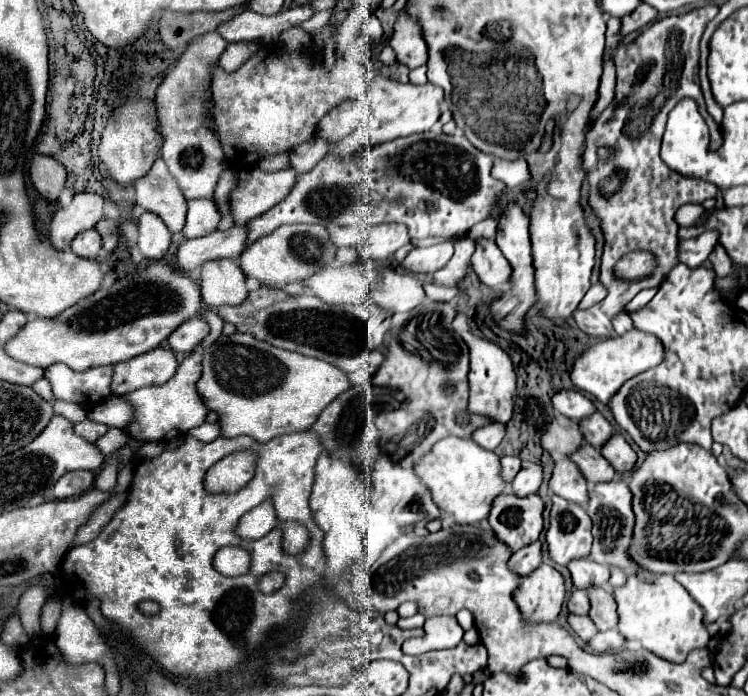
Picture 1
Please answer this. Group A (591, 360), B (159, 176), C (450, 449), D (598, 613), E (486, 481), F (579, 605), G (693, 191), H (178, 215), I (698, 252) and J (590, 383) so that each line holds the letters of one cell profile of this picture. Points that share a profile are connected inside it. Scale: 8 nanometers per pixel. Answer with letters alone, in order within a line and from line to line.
A J
B H
C E
D
F
G
I

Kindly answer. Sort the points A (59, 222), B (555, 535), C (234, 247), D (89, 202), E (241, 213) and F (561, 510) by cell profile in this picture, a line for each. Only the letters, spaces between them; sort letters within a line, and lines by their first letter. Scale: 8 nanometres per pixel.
A D
B F
C
E

